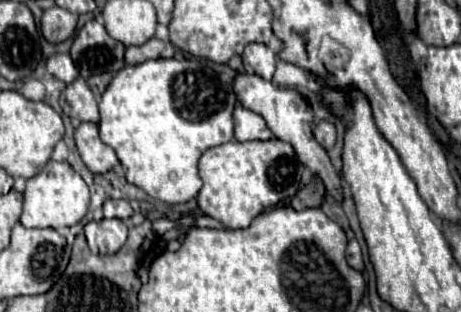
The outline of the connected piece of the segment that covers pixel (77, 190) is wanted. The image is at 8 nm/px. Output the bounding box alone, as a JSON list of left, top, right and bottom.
[20,161,104,263]

